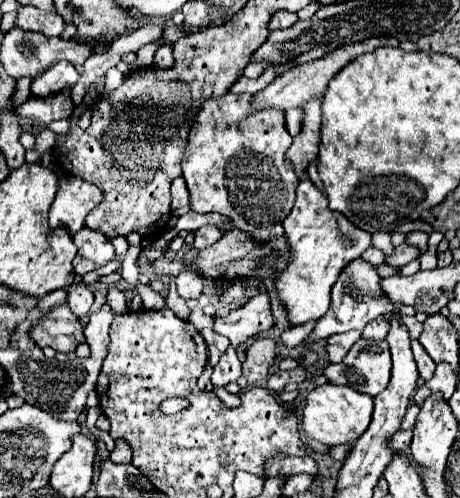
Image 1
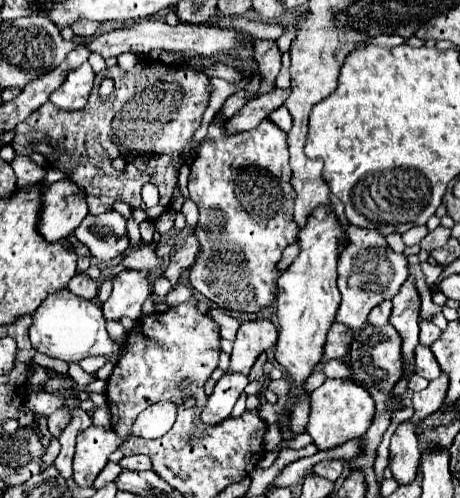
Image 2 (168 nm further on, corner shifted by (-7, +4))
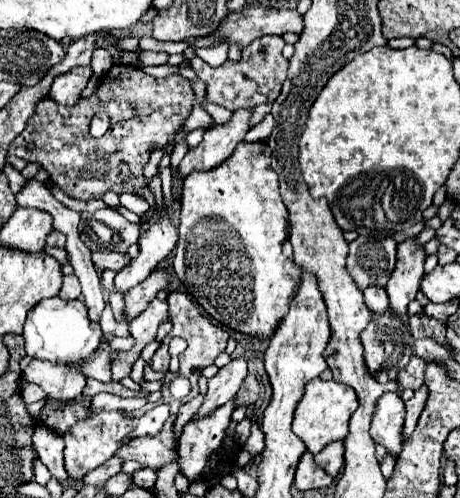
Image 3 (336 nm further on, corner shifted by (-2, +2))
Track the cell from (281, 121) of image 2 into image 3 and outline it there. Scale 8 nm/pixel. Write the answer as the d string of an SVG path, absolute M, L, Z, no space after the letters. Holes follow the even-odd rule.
M267 114L259 124L255 124L255 126L247 132L245 140L249 140L249 142L255 142L255 140L267 140L267 138L271 136L271 132L273 132L273 116Z

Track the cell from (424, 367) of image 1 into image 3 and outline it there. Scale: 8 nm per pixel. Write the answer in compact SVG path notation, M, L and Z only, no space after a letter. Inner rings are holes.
M411 356L409 364L399 372L399 384L403 388L421 388L425 382L425 360L419 356Z

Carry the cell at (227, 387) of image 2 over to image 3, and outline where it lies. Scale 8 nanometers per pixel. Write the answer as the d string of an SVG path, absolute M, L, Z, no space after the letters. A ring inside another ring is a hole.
M235 398L227 404L215 408L207 416L189 420L179 436L179 468L189 482L195 482L195 476L203 472L207 456L219 448L225 430L231 422L235 410Z

